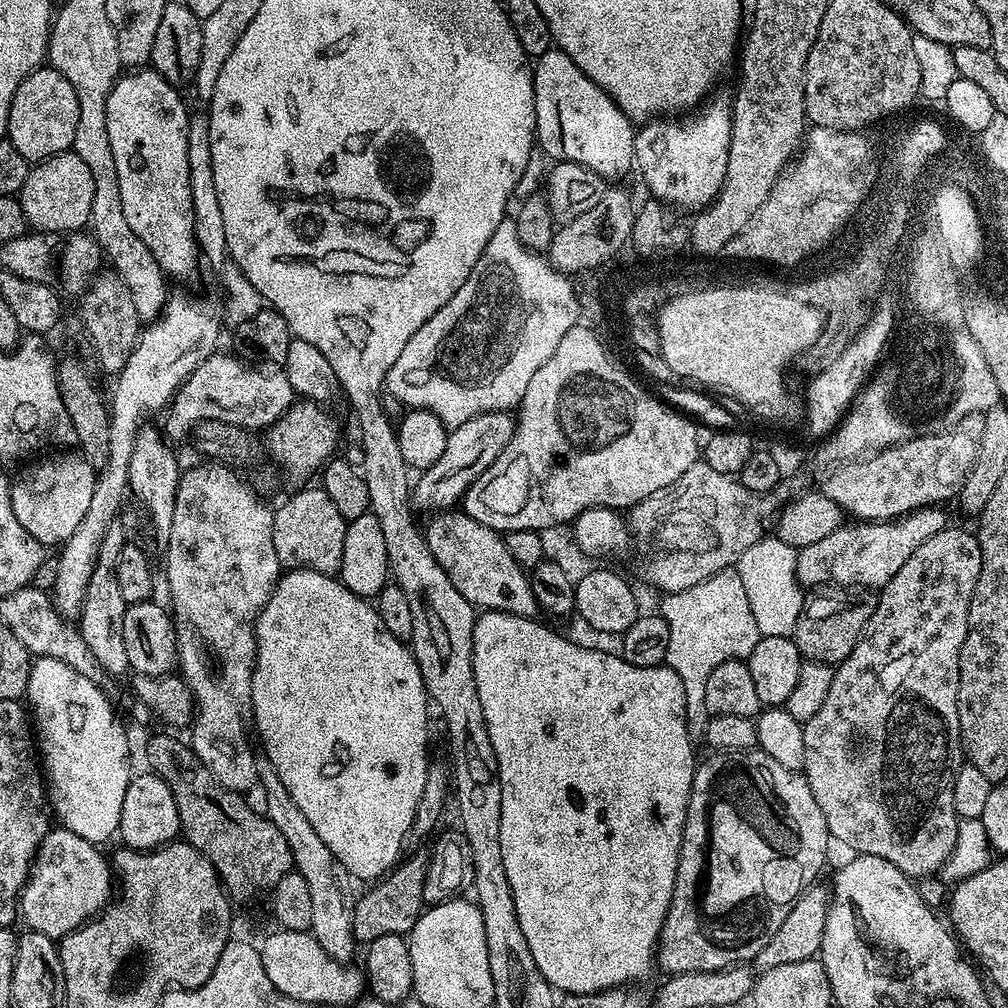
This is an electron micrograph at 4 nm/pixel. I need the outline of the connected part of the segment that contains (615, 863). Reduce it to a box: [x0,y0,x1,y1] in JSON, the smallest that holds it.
[472,610,698,997]

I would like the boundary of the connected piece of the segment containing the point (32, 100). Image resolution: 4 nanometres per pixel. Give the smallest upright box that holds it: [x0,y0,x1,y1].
[7,66,78,164]

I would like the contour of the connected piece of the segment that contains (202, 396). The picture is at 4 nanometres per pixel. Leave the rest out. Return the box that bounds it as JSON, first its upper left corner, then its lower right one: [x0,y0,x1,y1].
[162,354,294,441]

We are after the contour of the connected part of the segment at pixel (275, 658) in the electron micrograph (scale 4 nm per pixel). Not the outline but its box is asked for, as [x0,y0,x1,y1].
[250,568,430,881]

